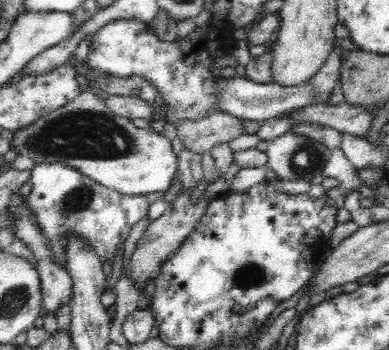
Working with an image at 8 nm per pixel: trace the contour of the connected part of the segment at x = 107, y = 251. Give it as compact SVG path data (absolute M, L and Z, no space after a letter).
M60 162L36 164L31 171L30 185L32 192L27 197L27 204L50 242L52 259L66 270L67 256L63 249L63 236L68 234L80 236L96 251L102 264L105 261L111 264L116 247L126 241L132 227L138 221L148 216L153 200L153 197L146 194L140 196L119 194L116 190L92 181L92 178L81 174L76 168Z

